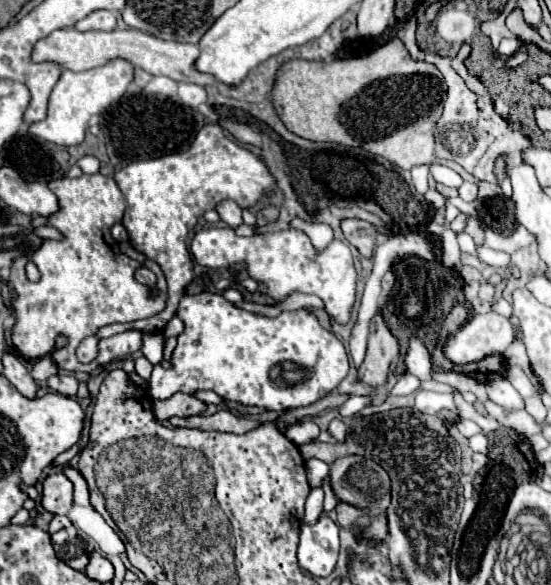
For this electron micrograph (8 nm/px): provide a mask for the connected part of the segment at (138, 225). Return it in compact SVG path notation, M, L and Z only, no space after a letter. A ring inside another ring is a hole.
M205 124L197 132L191 148L187 148L185 152L167 154L157 160L131 162L125 168L117 170L113 178L127 200L123 226L129 232L131 244L161 266L167 278L169 296L163 312L139 322L103 326L97 334L99 338L107 338L125 330L161 332L161 328L177 312L183 290L193 278L193 262L185 242L187 232L195 228L197 220L207 210L215 208L223 200L235 200L239 208L251 208L277 190L277 180L265 160L229 140L219 124Z

